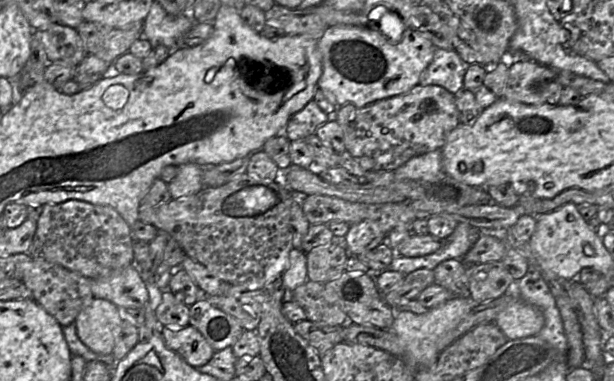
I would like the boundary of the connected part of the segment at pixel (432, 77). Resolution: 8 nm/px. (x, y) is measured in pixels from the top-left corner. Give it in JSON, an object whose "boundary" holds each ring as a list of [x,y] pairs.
{"boundary":[[[436,48],[432,61],[420,75],[419,85],[439,85],[456,94],[463,89],[468,65],[454,49]]]}

